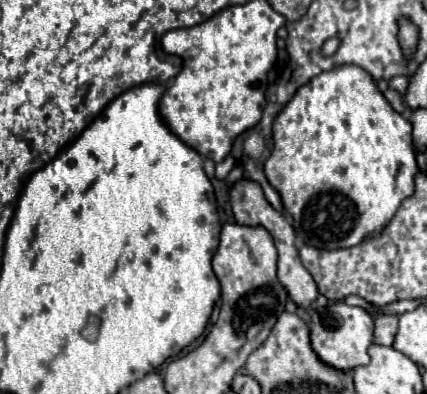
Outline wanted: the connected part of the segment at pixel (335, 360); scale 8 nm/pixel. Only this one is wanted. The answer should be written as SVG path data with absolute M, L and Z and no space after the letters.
M344 301L328 303L326 307L318 307L310 319L310 343L314 353L324 365L330 365L338 371L352 371L358 365L368 365L368 347L372 345L374 319L360 307L350 307Z

